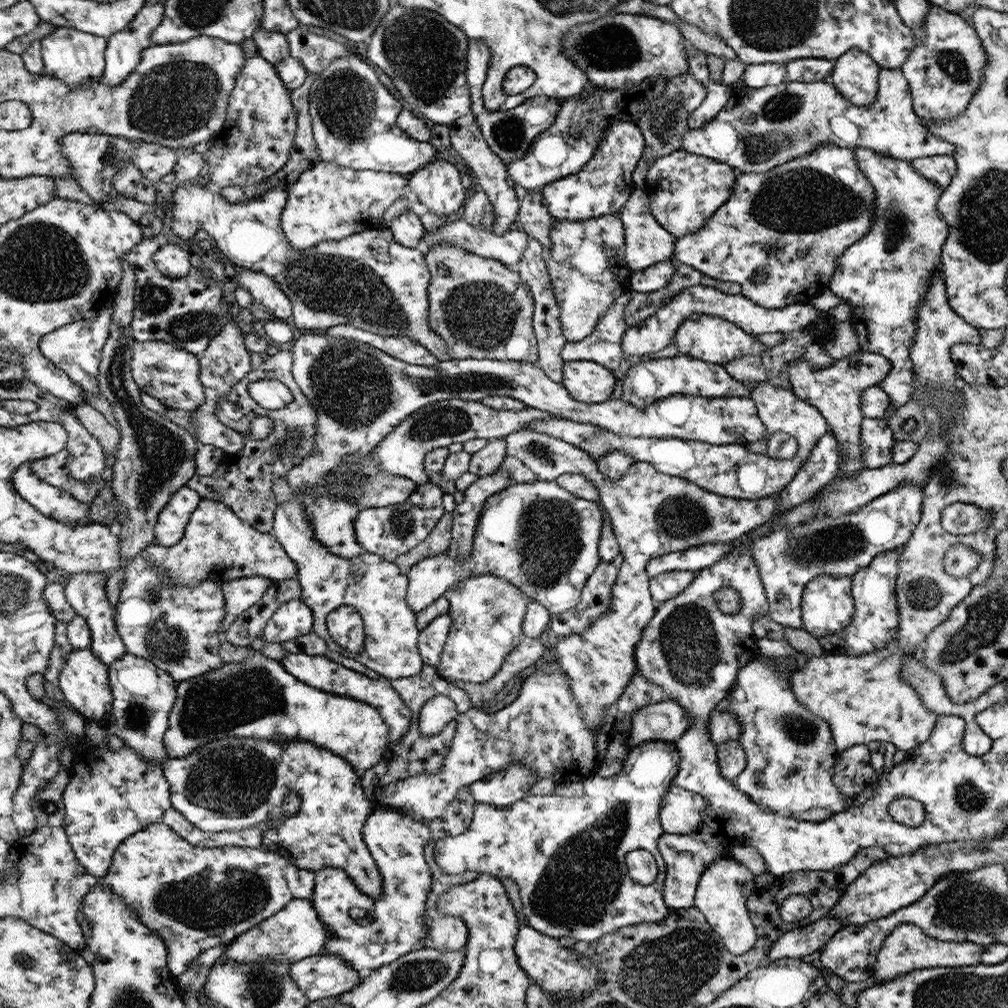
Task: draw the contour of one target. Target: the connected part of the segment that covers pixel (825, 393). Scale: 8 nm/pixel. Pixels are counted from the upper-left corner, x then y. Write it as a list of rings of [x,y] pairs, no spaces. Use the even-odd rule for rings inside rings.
[[[857,350],[846,358],[832,363],[828,368],[815,369],[804,359],[793,360],[781,376],[788,378],[792,392],[803,400],[817,407],[829,423],[829,432],[837,438],[841,460],[840,472],[834,482],[842,479],[856,479],[860,471],[867,468],[861,449],[861,422],[865,415],[861,410],[862,393],[871,386],[877,385],[891,369],[890,361],[881,354]]]

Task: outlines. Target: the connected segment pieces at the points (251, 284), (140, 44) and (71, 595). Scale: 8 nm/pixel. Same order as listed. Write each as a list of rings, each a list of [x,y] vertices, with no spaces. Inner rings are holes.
[[[238,269],[232,276],[232,281],[243,286],[252,295],[254,301],[272,310],[275,320],[290,321],[293,316],[292,302],[285,291],[273,280],[262,273],[248,269]]]
[[[145,2],[137,17],[126,26],[126,30],[109,39],[105,82],[118,86],[130,74],[134,74],[136,66],[141,62],[143,50],[152,46],[150,36],[161,25],[164,17],[165,8],[162,4]]]
[[[84,572],[72,575],[72,580],[67,585],[67,597],[70,604],[76,608],[78,615],[84,616],[93,630],[93,645],[91,649],[106,664],[112,665],[114,661],[126,654],[127,648],[124,639],[117,630],[116,611],[110,602],[109,590],[107,589],[110,576],[105,572]]]

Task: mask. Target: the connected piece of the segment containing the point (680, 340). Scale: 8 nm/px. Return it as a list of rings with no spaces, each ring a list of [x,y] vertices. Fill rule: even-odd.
[[[695,314],[683,322],[681,328],[677,330],[675,344],[682,355],[690,355],[719,365],[725,365],[728,361],[746,355],[761,356],[765,349],[763,344],[756,340],[756,335],[748,334],[733,322],[709,314]]]

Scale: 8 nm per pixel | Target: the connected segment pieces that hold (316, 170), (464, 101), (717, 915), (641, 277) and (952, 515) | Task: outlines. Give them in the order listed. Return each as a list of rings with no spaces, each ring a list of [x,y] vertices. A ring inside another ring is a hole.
[[[320,161],[312,170],[302,173],[298,180],[288,188],[289,197],[281,212],[281,225],[292,246],[298,250],[312,249],[318,243],[330,239],[342,239],[366,230],[380,230],[384,212],[408,194],[408,175],[375,170],[352,170],[331,162]]]
[[[390,4],[390,18],[366,42],[368,61],[388,75],[412,110],[436,125],[452,126],[471,110],[467,85],[468,36],[442,14]]]
[[[734,858],[711,862],[698,881],[694,907],[705,915],[713,932],[717,933],[726,949],[734,955],[744,955],[756,944],[757,932],[749,914],[748,898],[759,889],[761,887],[752,872]]]
[[[662,261],[638,273],[631,272],[631,292],[648,293],[664,288],[674,275],[673,262]]]
[[[955,504],[944,511],[942,526],[952,535],[970,535],[984,532],[992,522],[992,513],[975,505]]]

